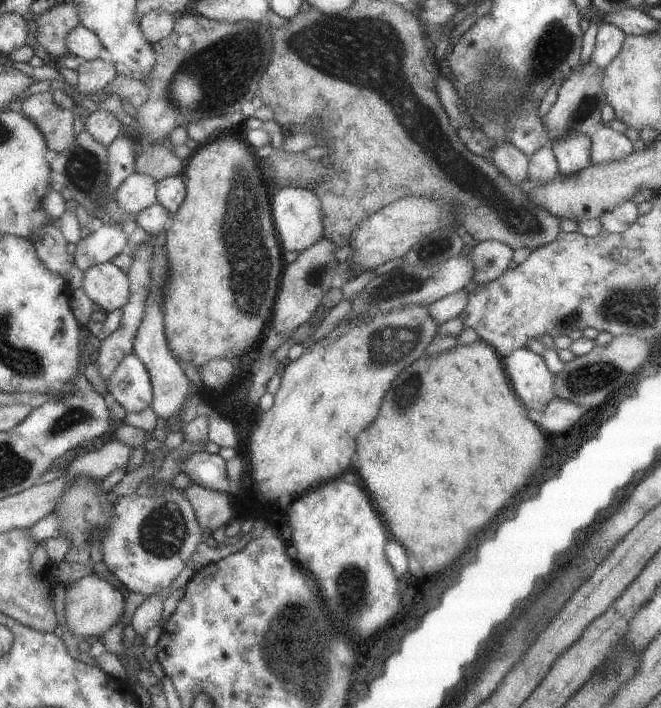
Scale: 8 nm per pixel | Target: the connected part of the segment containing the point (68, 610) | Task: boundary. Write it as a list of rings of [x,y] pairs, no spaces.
[[[89,574],[78,578],[73,584],[64,586],[64,589],[63,622],[73,637],[87,639],[89,636],[100,636],[121,619],[123,606],[125,606],[123,596],[110,583],[97,578],[97,575]]]

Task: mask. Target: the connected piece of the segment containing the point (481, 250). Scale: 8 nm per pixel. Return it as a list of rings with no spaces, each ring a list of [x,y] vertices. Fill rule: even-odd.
[[[493,239],[478,241],[467,255],[473,264],[471,282],[480,285],[499,278],[508,269],[513,251],[507,244]]]

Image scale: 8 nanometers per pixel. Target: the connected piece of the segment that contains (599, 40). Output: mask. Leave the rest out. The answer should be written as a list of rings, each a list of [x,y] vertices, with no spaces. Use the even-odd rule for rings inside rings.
[[[601,22],[598,25],[593,50],[591,51],[591,64],[599,70],[604,69],[611,62],[611,58],[619,52],[623,38],[625,38],[625,34],[617,26]]]

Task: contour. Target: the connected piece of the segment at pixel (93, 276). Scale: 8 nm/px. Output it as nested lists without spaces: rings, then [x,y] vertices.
[[[109,261],[88,266],[81,273],[79,288],[106,313],[121,308],[129,298],[127,276]]]

